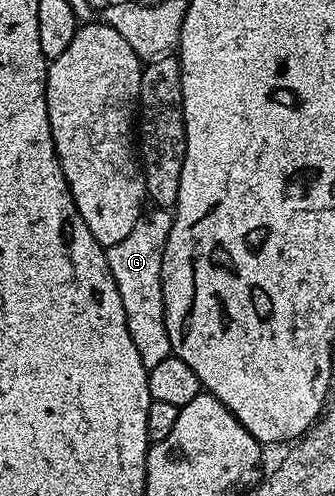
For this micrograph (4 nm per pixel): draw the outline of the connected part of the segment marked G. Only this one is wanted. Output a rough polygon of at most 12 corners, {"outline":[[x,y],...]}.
{"outline":[[149,209],[105,252],[145,368],[170,358],[163,253],[173,211]]}

